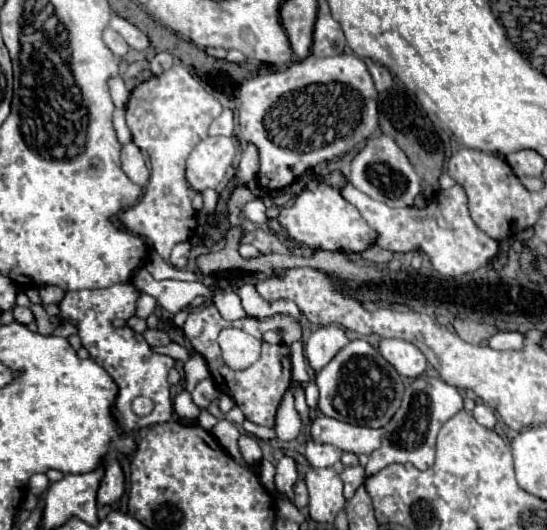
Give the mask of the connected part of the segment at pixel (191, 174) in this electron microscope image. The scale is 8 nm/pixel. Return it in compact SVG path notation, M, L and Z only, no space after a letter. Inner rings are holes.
M216 136L202 140L186 162L186 180L194 192L204 192L206 188L216 188L226 176L228 166L236 154L232 138Z

